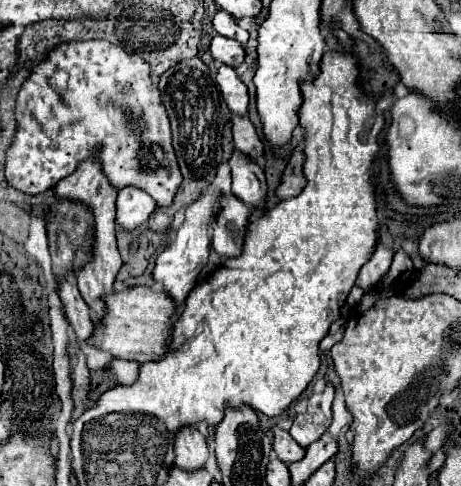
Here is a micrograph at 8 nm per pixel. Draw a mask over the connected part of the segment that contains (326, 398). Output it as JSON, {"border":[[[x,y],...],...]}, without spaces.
{"border":[[[326,383],[322,393],[316,393],[308,399],[308,409],[304,415],[298,415],[290,435],[298,441],[298,445],[308,447],[316,439],[320,439],[332,423],[332,401],[334,401],[334,385]]]}

